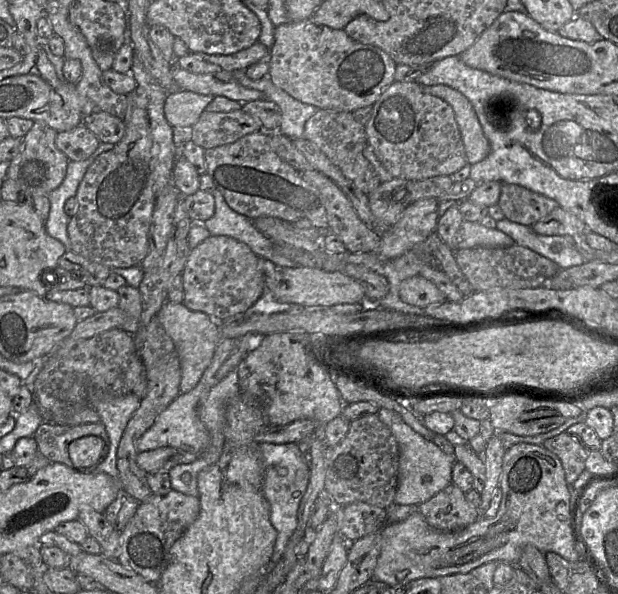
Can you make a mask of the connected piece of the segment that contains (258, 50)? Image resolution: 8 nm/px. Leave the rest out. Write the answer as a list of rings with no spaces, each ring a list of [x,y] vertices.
[[[256,42],[250,47],[242,49],[230,55],[209,55],[200,52],[194,53],[195,57],[219,65],[222,70],[236,71],[246,70],[268,56],[269,49],[260,42]]]

